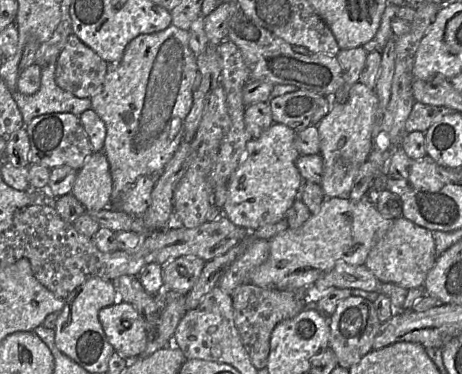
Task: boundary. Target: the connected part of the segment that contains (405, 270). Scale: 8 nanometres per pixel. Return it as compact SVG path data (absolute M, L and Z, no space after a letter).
M400 217L376 241L364 266L382 283L391 283L407 290L424 287L429 271L436 261L435 243L432 232Z

